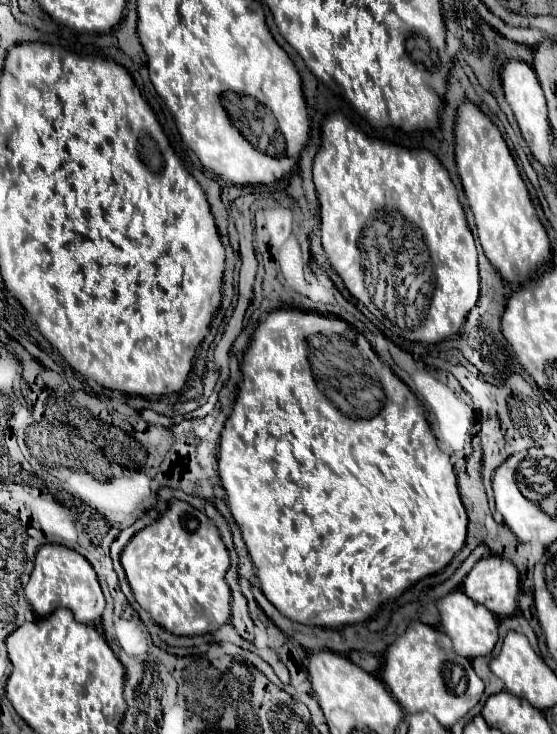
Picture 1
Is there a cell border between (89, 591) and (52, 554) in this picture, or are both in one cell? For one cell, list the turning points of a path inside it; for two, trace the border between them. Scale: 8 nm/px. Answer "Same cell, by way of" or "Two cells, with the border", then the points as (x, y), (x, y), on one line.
Same cell, by way of (58, 563)

